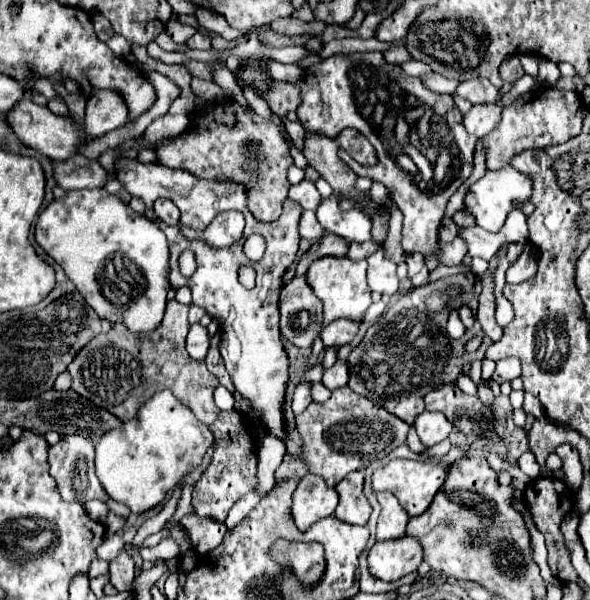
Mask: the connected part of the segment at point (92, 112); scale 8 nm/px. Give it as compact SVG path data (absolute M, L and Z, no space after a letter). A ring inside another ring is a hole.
M99 90L87 100L83 128L91 138L99 138L127 122L127 106L117 92Z

